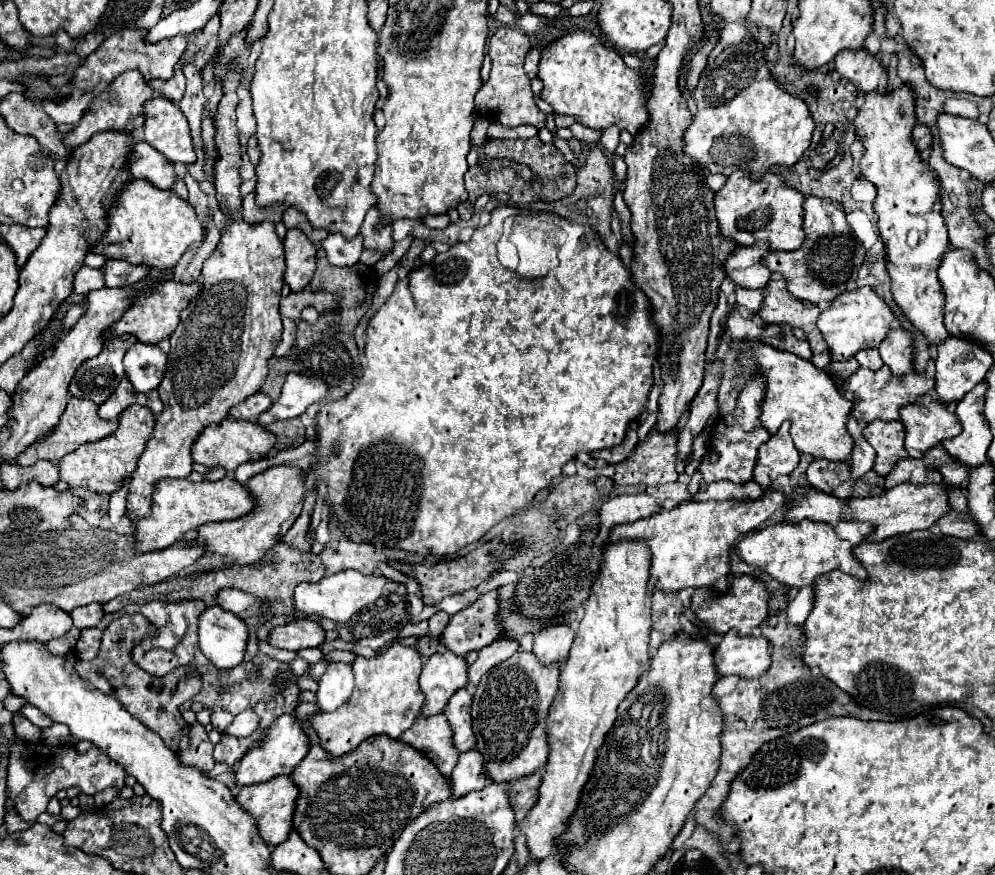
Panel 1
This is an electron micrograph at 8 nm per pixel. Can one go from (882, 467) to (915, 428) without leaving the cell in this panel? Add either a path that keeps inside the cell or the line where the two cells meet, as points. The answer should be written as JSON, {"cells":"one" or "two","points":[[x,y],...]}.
{"cells":"two","points":[[899,420],[902,423],[902,426],[904,426],[905,430],[904,448],[908,453],[908,457]]}

